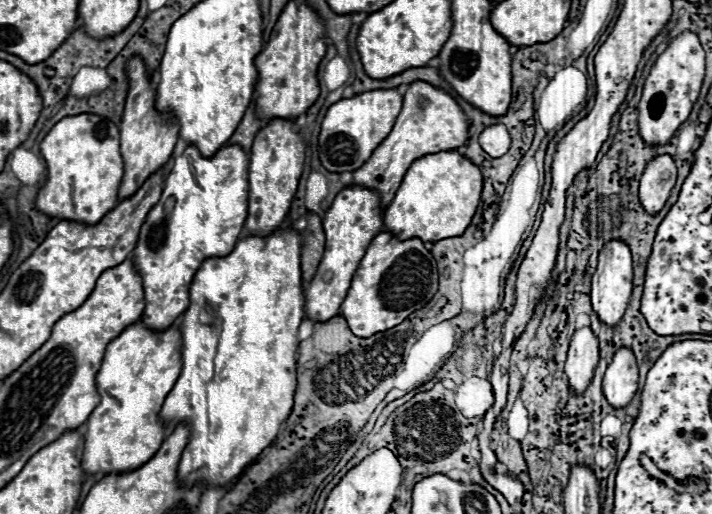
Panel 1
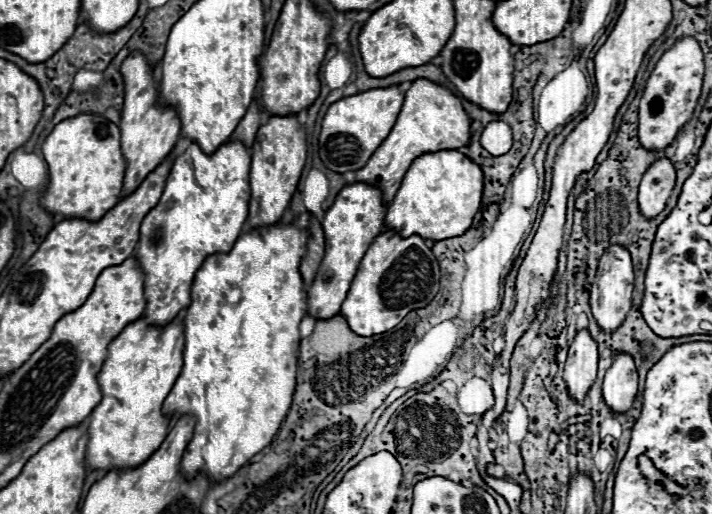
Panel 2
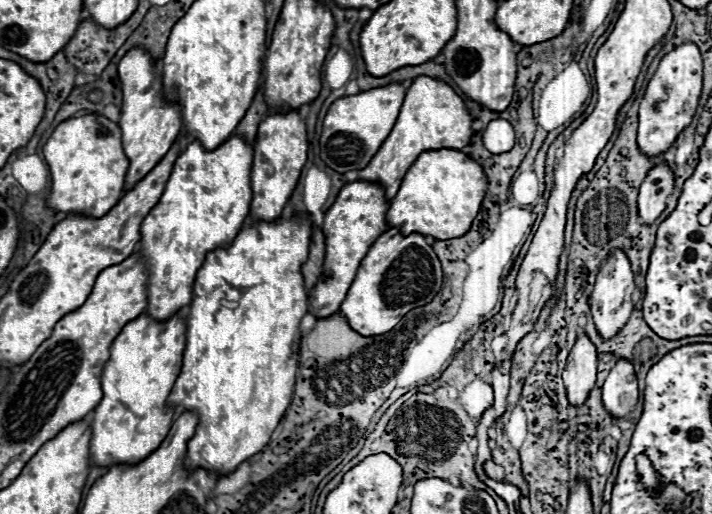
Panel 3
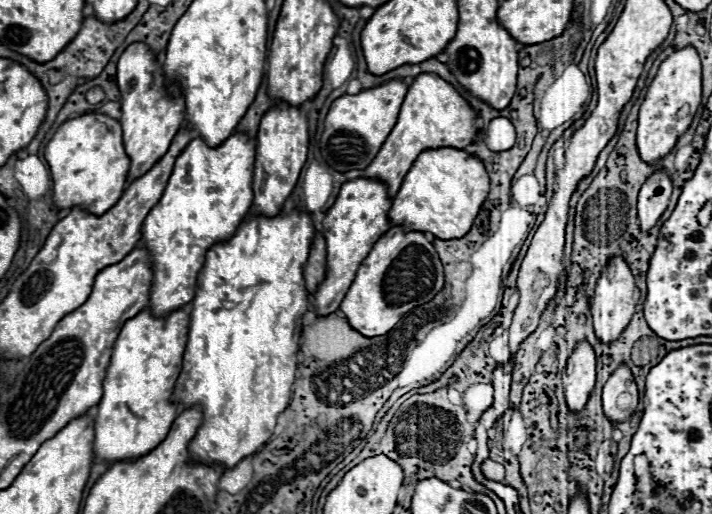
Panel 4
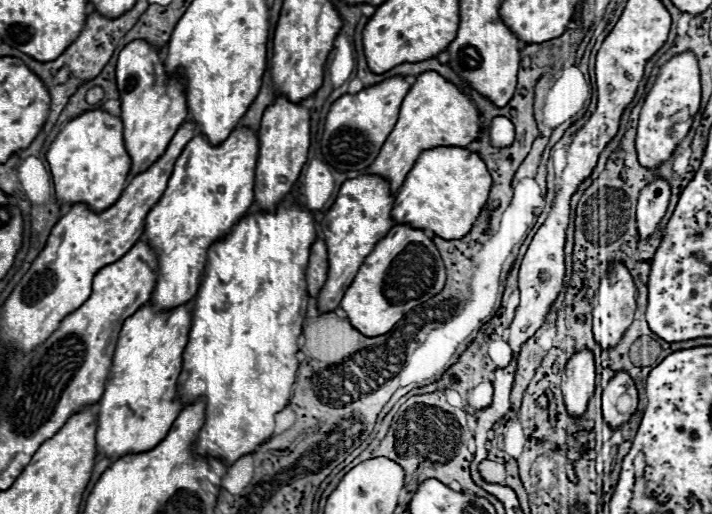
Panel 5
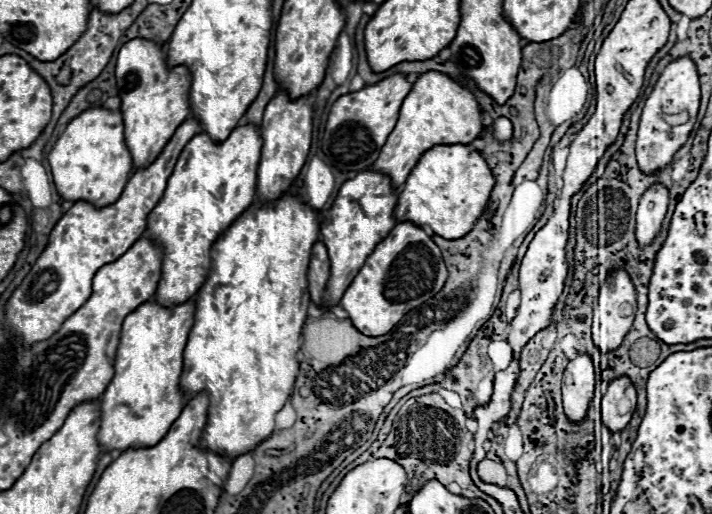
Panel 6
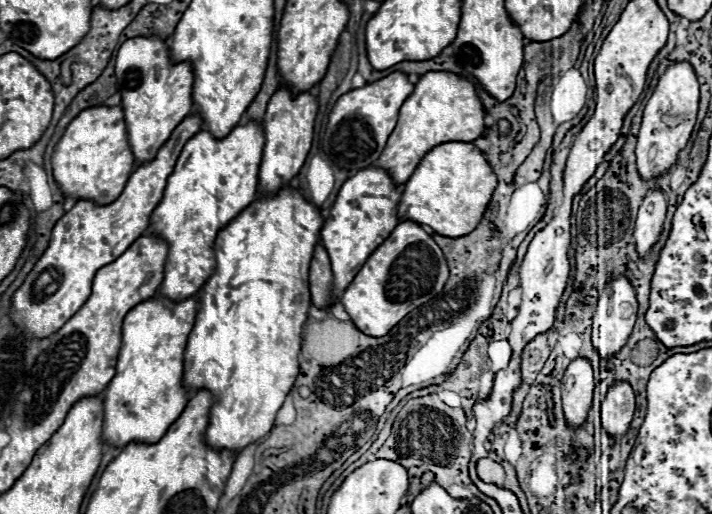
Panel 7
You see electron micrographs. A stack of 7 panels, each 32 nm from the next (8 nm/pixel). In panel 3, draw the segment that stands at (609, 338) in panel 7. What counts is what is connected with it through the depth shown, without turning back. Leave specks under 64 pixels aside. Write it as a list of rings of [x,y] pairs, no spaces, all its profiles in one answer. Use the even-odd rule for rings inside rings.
[[[616,250],[612,252],[602,268],[600,274],[596,278],[594,284],[594,292],[590,296],[590,308],[592,308],[592,316],[594,316],[594,324],[598,334],[606,340],[606,338],[614,338],[618,334],[618,330],[622,330],[622,326],[626,326],[630,314],[634,312],[634,302],[632,302],[632,292],[634,292],[634,276],[630,270],[630,262],[626,258],[624,252]]]

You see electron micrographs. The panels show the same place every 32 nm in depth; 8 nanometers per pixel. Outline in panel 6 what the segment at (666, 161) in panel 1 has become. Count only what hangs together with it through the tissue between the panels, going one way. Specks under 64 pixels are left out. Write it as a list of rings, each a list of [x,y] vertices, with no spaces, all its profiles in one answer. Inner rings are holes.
[[[662,184],[650,186],[640,198],[636,218],[636,240],[640,248],[646,248],[654,242],[666,216],[666,206],[668,206],[668,190]]]

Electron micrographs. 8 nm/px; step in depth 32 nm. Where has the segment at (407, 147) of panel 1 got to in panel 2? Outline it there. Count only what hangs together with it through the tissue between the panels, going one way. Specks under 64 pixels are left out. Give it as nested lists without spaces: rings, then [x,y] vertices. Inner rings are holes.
[[[418,78],[406,92],[404,106],[398,114],[392,132],[372,154],[368,164],[356,172],[356,182],[366,182],[370,186],[380,188],[384,194],[384,202],[390,202],[396,196],[406,170],[418,156],[438,150],[456,150],[466,146],[468,140],[470,140],[470,118],[460,98],[454,96],[452,90],[442,84]]]

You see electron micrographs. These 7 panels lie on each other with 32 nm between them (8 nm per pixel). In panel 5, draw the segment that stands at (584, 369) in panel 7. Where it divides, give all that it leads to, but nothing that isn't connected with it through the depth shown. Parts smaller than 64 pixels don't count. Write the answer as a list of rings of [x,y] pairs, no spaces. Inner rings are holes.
[[[580,350],[568,360],[562,376],[562,394],[566,412],[572,418],[580,418],[586,412],[594,394],[594,376],[594,356],[590,350]]]

